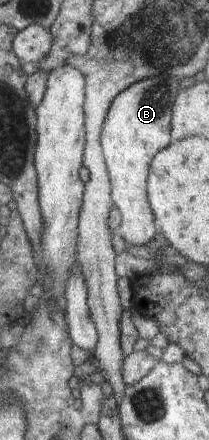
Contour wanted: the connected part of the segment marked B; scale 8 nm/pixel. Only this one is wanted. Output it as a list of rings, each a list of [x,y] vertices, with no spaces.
[[[165,76],[135,82],[115,97],[103,123],[101,148],[110,176],[111,200],[121,214],[119,234],[129,246],[152,245],[156,236],[147,190],[149,164],[172,140],[172,108],[180,89],[179,82]]]

